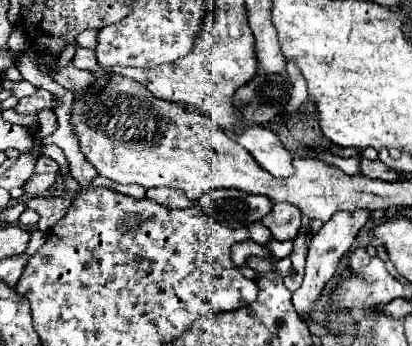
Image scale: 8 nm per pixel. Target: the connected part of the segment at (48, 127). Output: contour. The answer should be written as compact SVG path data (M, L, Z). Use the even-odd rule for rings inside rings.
M44 110L38 114L40 131L39 138L44 138L52 134L58 127L57 117L52 111Z

